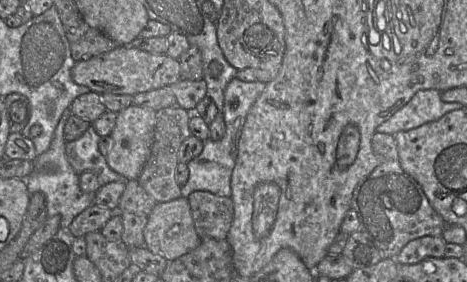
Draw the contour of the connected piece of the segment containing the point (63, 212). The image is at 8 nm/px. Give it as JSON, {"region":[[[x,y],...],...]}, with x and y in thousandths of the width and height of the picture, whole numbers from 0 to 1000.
{"region":[[[141,387],[135,397],[103,532],[79,553],[71,571],[75,574],[77,603],[54,635],[64,691],[73,684],[90,684],[94,691],[103,770],[118,762],[131,770],[128,809],[133,812],[146,809],[167,759],[203,716],[203,684],[182,684],[173,674],[169,624],[156,603],[141,557],[137,450],[143,433],[146,394],[148,387]]]}

